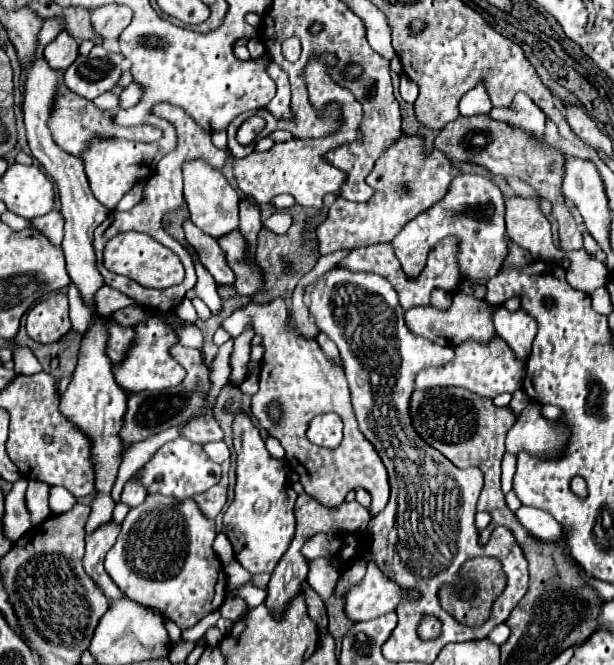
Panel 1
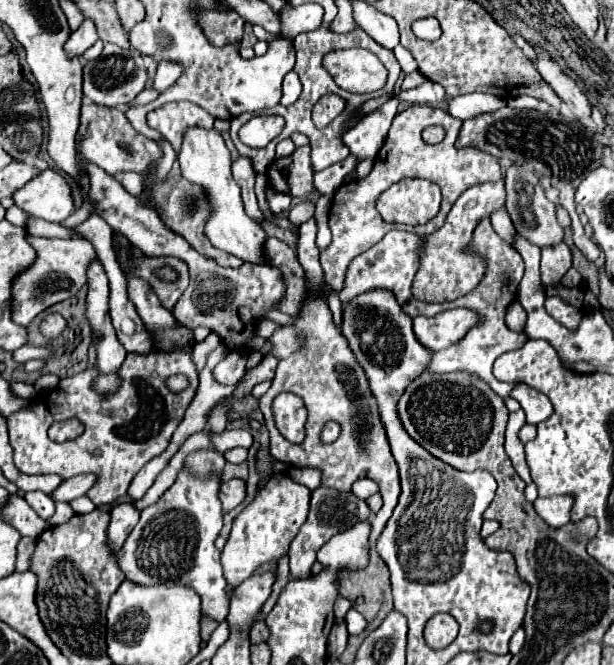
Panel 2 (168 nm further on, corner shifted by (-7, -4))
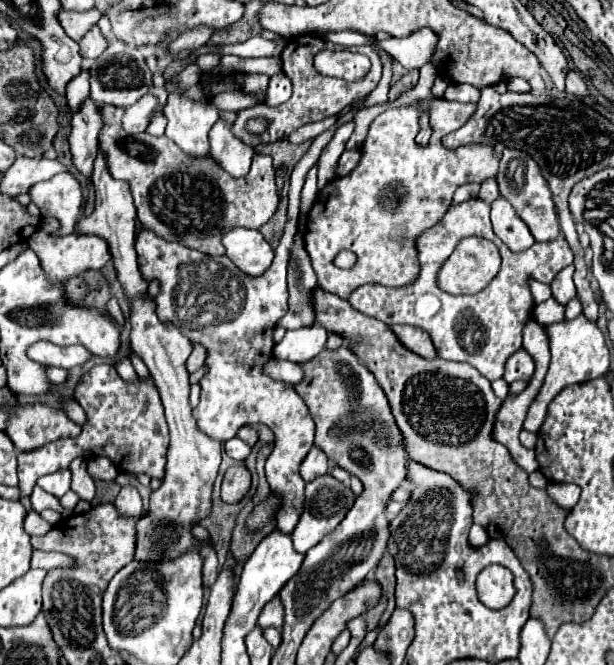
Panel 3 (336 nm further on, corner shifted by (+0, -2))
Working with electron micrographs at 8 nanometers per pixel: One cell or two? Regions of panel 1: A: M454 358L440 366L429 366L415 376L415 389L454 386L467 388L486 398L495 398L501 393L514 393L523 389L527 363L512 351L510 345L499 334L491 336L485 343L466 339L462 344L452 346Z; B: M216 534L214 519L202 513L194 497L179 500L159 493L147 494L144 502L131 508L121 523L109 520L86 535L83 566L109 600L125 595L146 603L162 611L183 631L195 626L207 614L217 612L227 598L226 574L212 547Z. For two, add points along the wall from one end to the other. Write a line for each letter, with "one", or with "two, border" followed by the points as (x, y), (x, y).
A: one
B: two, border (121, 523), (115, 542), (105, 554), (103, 565), (109, 577), (123, 594)

